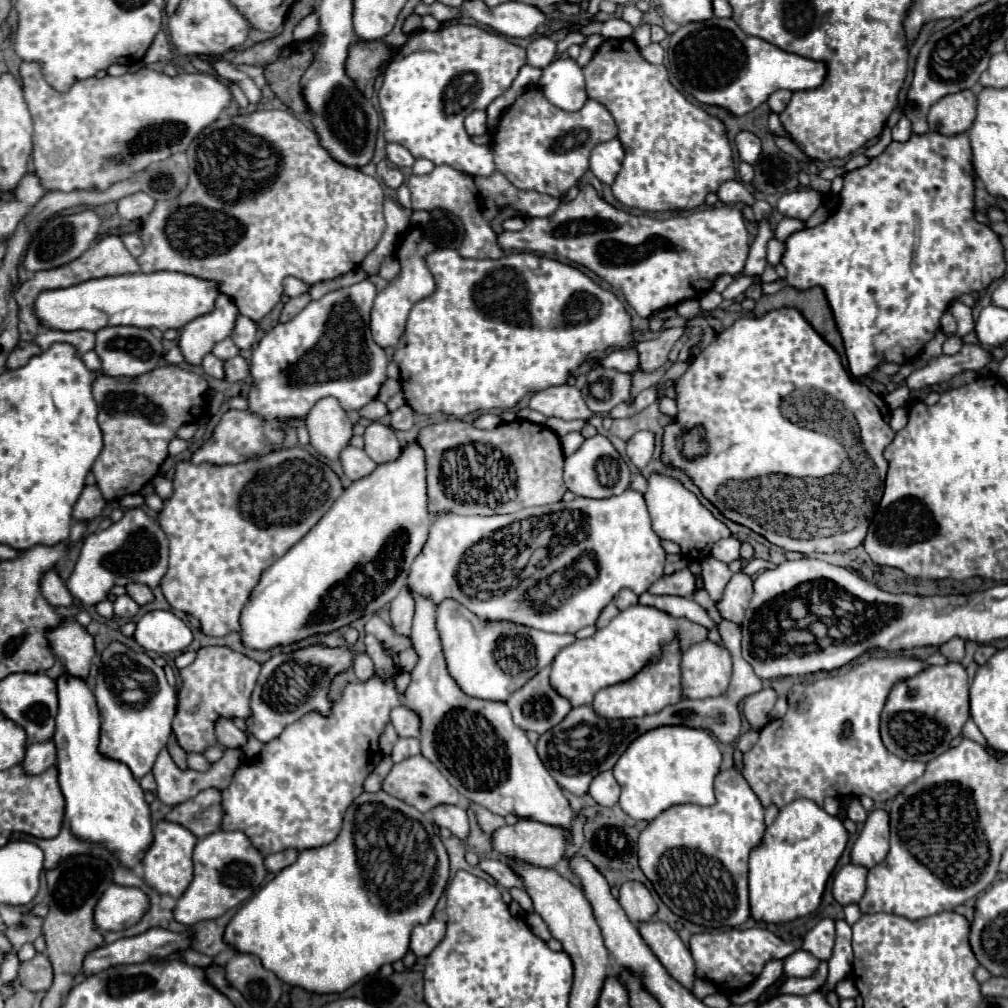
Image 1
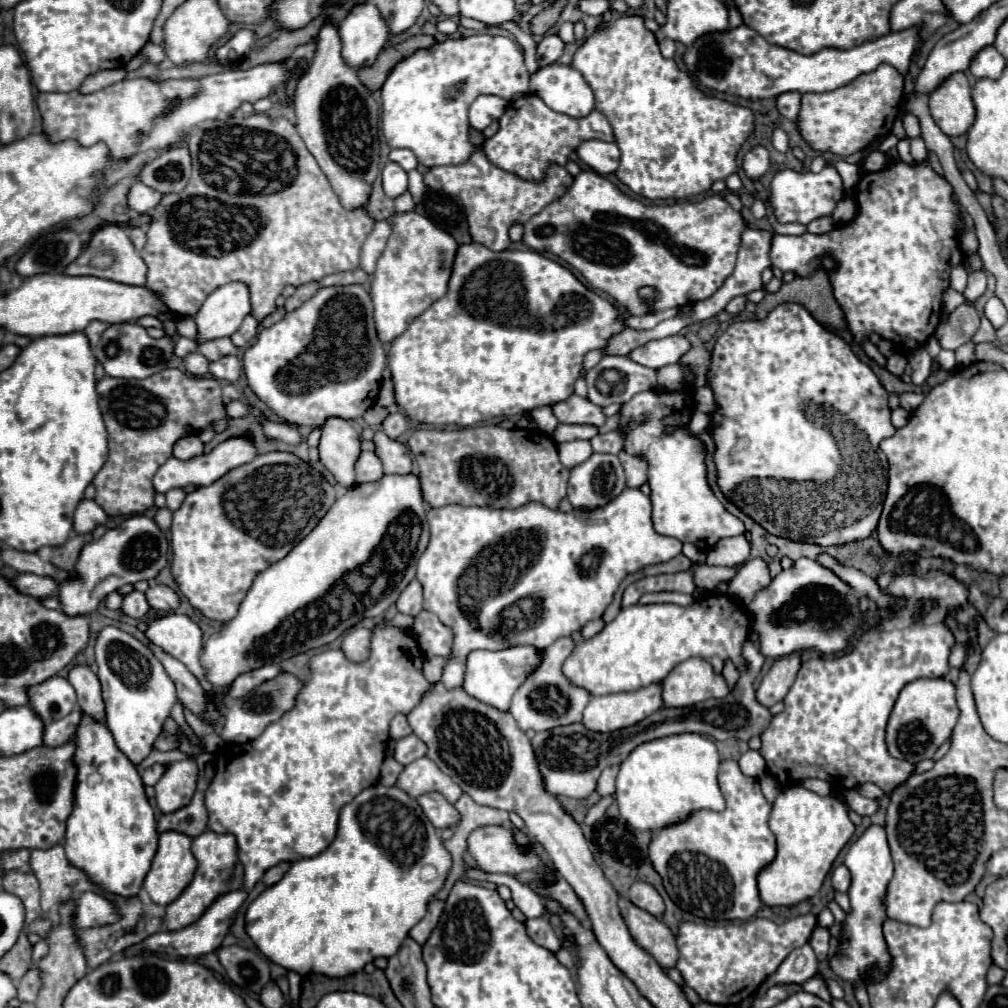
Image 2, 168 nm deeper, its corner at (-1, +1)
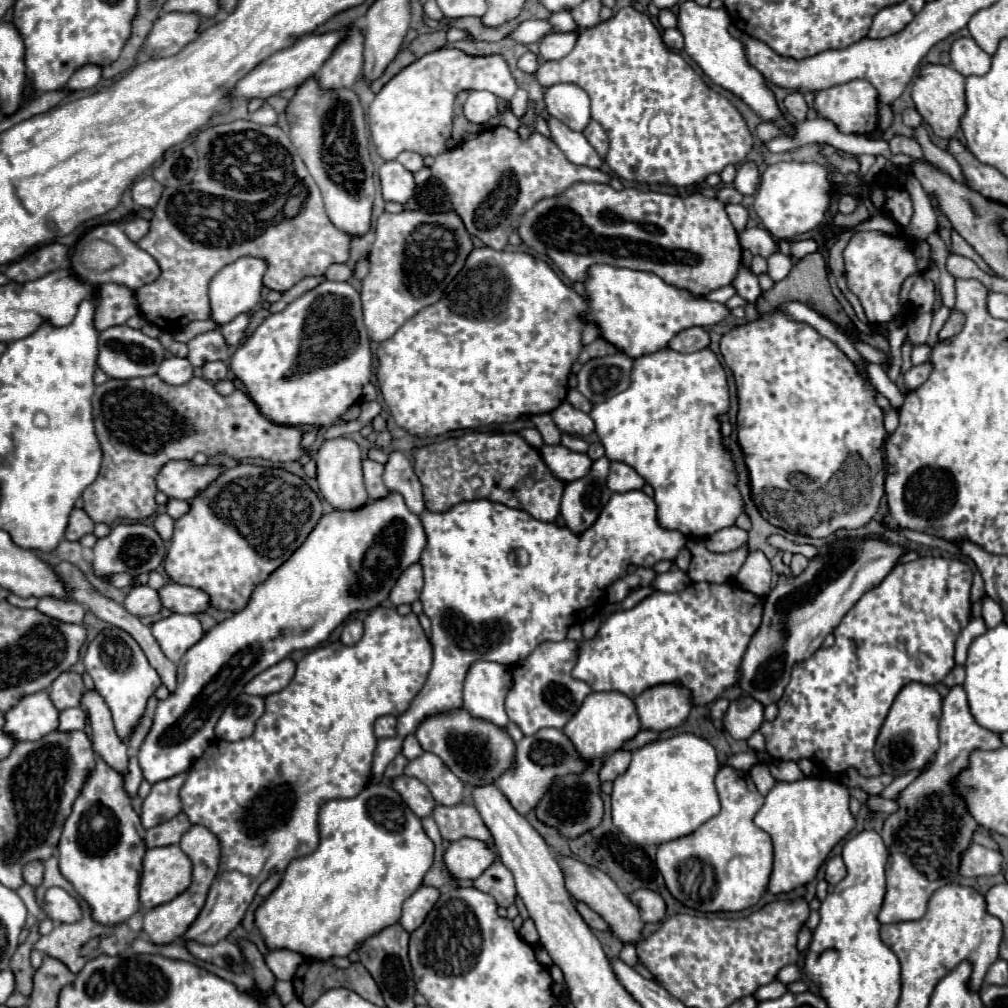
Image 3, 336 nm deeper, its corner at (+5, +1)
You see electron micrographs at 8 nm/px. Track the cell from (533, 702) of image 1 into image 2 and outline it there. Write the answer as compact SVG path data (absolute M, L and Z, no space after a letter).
M571 637L557 639L551 647L543 649L543 659L541 659L539 667L525 679L523 687L519 687L519 691L515 691L509 713L515 717L517 725L523 731L527 731L527 729L547 731L547 729L553 729L559 725L571 725L571 723L581 721L583 709L589 703L591 695L589 695L589 691L575 687L561 671L563 661L571 655L573 649L575 649L575 643Z

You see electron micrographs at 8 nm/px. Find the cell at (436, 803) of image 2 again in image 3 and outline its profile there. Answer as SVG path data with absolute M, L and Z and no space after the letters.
M401 775L401 777L393 779L393 781L395 781L395 783L391 783L391 787L405 799L405 803L409 805L409 809L411 809L417 817L425 819L425 817L429 817L429 815L433 813L433 809L435 809L437 803L435 803L431 791L429 791L419 779Z

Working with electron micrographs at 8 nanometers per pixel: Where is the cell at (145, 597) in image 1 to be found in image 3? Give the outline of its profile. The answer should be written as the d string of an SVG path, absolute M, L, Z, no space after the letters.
M167 583L159 591L161 605L173 613L201 613L209 607L209 597L201 589L185 587L179 583Z

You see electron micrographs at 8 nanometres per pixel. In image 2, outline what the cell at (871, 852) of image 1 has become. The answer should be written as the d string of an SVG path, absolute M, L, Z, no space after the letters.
M871 825L847 851L845 865L851 871L851 887L847 891L851 911L845 913L845 919L841 923L841 939L839 939L839 951L837 955L829 957L831 971L851 983L869 987L875 983L871 973L879 971L881 975L887 975L891 971L891 955L887 951L887 943L883 939L883 923L887 919L885 915L885 893L887 885L893 877L893 861L887 845L887 835L881 825Z

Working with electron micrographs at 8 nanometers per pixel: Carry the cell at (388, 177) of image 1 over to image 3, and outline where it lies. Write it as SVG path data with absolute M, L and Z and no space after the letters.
M385 161L379 169L379 179L385 201L405 203L415 191L413 173L405 171L405 167L401 167L401 163L397 161Z

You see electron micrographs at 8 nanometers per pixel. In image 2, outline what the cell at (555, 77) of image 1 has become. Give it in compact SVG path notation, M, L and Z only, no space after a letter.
M571 65L541 67L529 85L533 95L539 95L553 111L565 113L573 119L589 115L595 107L593 91L587 87L583 75Z

